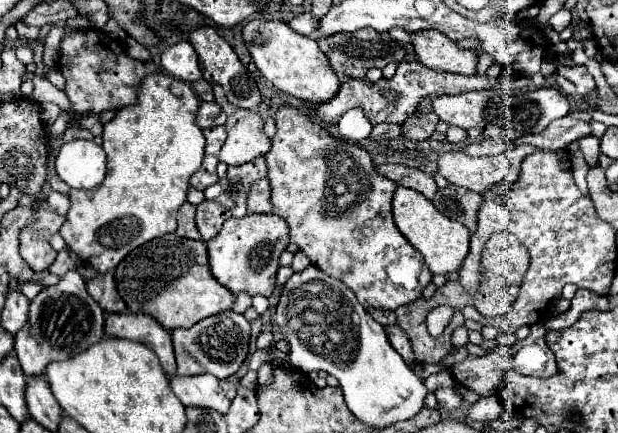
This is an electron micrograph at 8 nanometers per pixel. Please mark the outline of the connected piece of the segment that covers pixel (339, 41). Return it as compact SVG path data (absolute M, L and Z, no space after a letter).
M365 27L365 29L359 29L355 33L337 33L337 35L331 35L331 37L323 37L317 41L321 51L327 55L327 59L331 61L331 67L333 71L341 77L341 79L347 79L347 77L355 77L355 79L363 79L365 73L373 67L379 67L383 69L385 65L393 63L393 61L403 61L405 55L407 55L407 49L405 45L393 41L389 37L389 33L379 33L371 27Z

